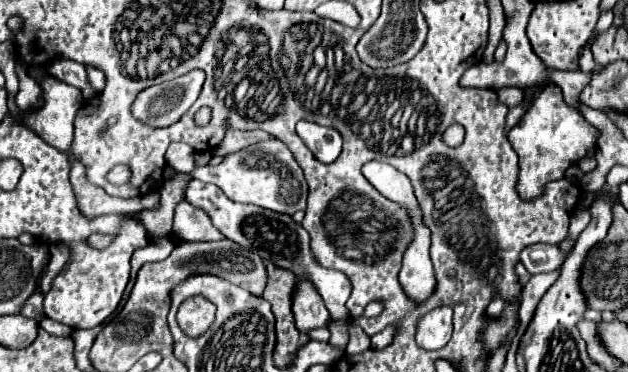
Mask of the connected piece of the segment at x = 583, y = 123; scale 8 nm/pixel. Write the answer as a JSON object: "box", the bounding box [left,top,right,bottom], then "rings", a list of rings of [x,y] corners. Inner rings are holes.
{"box":[509,84,599,200],"rings":[[[547,84],[537,98],[531,102],[523,118],[511,128],[509,142],[519,156],[519,196],[531,200],[539,196],[539,190],[551,182],[563,178],[563,172],[575,162],[583,160],[589,152],[595,152],[599,130],[595,130],[577,108],[565,104],[562,91],[557,84]]]}

